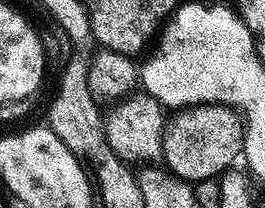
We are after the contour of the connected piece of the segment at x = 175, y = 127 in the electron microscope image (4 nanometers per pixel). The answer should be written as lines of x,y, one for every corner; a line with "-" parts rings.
209,105
207,107
191,107
180,109
176,115
167,120
164,129
164,157
163,166
177,179
193,185
203,179
216,179
233,166
235,159
241,158
244,149
244,126
240,117
229,107

